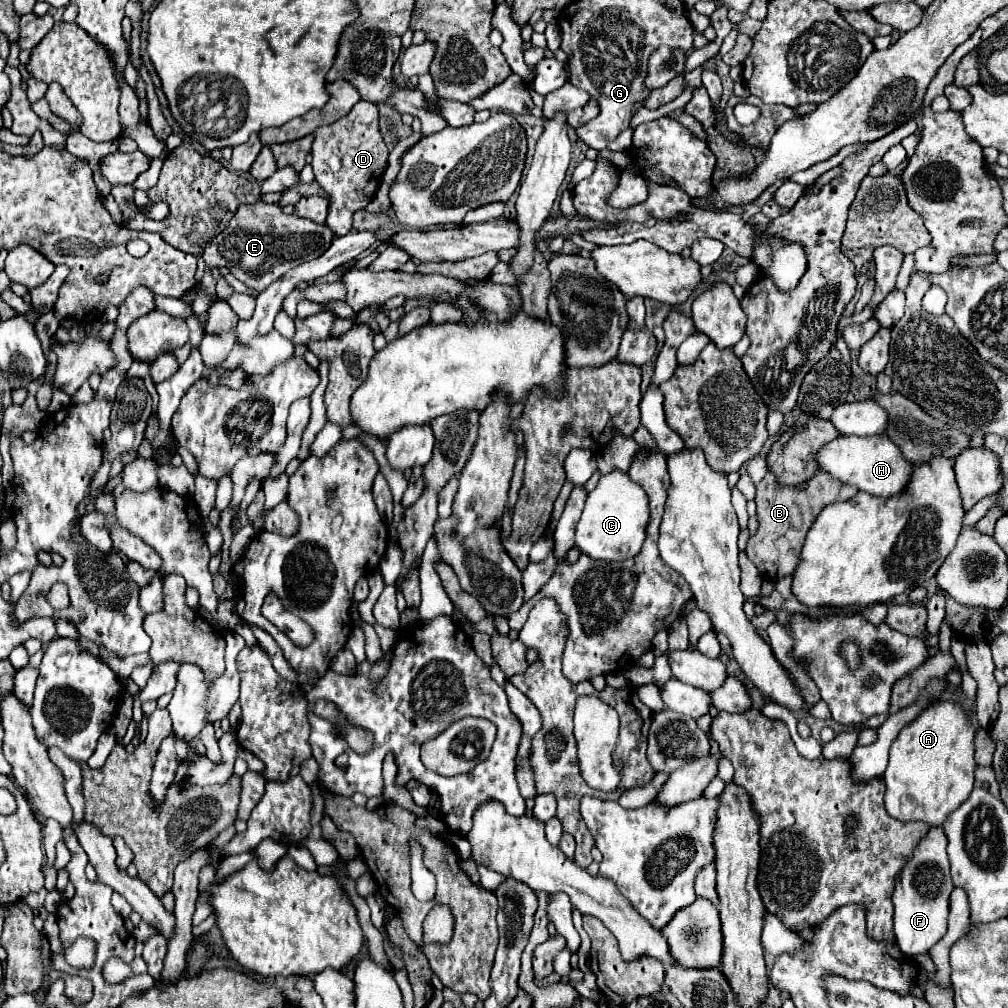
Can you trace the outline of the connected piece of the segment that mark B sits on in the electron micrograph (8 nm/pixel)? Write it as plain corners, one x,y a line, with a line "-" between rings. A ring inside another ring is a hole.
767,472
765,478
757,484
757,532
747,542
747,556
757,566
757,570
767,580
779,580
787,574
793,574
793,570
799,564
799,554
803,548
803,540
807,530
811,528
817,514
831,502
847,501
858,492
854,486
843,486
841,482
835,482
829,474
815,474
809,482
799,486
779,486
773,472

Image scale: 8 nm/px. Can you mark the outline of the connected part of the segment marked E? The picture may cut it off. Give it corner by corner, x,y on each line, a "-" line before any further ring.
257,202
251,206
241,206
231,218
229,226
205,246
201,258
205,260
207,270
227,266
237,280
255,288
257,292
263,292
297,264
319,258
327,246
331,246
331,240
333,234
325,234
323,224
301,218
295,212
283,214
279,206

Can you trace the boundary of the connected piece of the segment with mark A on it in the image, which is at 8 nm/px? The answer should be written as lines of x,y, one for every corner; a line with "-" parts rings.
941,700
929,706
917,720
905,726
889,748
885,780
885,808
901,822
921,820
941,826
973,790
975,774
975,728
959,702

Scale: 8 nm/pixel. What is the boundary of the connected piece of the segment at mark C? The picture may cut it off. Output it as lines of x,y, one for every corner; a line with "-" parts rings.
611,470
601,476
595,490
587,496
581,520
577,524
575,542
581,552
593,560
627,560
639,554
645,540
645,528
649,522
649,506
645,490
631,482
629,474

